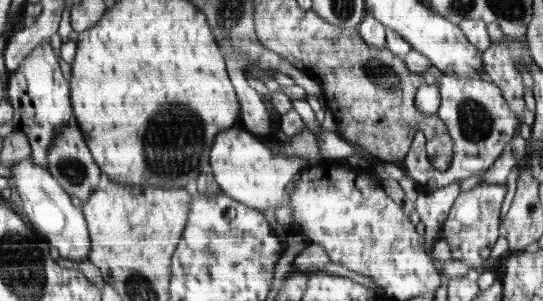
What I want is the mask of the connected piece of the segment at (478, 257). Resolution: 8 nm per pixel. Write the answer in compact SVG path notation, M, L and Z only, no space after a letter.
M483 185L461 192L455 199L442 226L441 237L449 245L452 260L462 261L471 272L479 269L489 258L491 249L499 237L499 209L505 197L503 185Z

